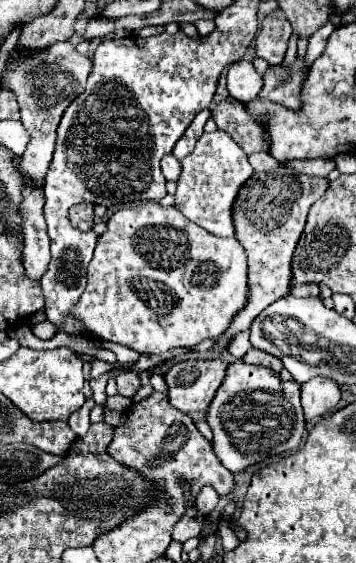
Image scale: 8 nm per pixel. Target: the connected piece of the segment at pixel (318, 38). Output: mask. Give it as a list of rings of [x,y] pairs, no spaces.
[[[327,23],[327,25],[323,25],[315,35],[309,37],[309,49],[307,49],[307,55],[304,57],[307,65],[313,64],[315,59],[323,53],[325,43],[327,43],[327,39],[329,39],[329,35],[331,35],[333,31],[335,31],[335,25],[333,25],[333,23]]]

